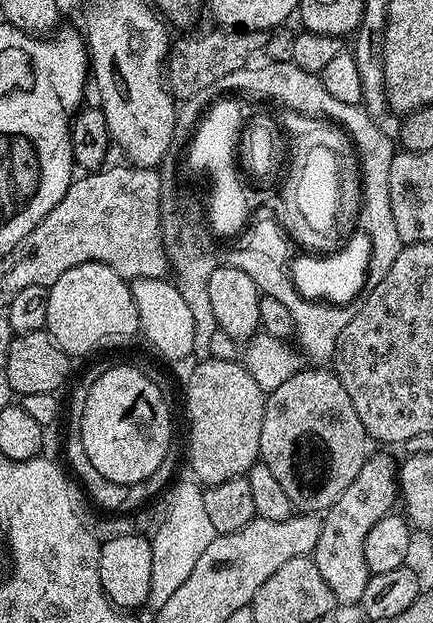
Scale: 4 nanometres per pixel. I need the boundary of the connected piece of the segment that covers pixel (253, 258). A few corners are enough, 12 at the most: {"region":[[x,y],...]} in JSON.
{"region":[[251,245],[236,248],[262,294],[278,298],[313,359],[332,360],[363,298],[326,306],[299,294],[290,273]]}

